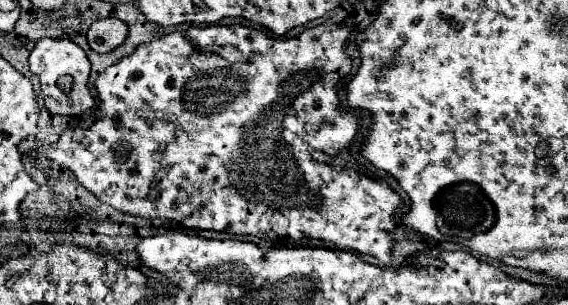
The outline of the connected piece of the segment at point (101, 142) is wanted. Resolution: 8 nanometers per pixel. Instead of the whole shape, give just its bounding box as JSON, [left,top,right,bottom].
[43,24,401,264]

